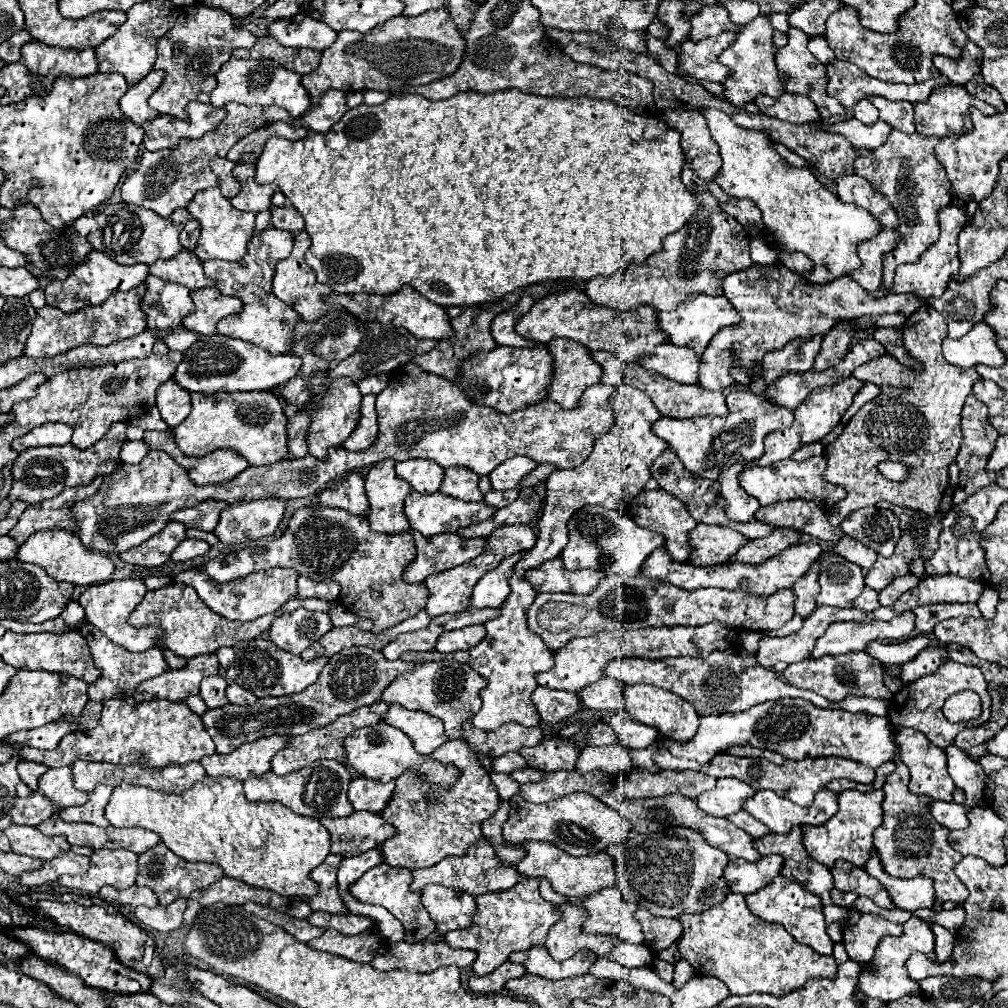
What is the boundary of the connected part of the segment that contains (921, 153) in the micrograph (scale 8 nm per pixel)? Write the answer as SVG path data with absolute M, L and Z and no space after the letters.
M893 130L889 140L871 152L867 158L855 160L855 172L863 176L877 192L889 198L891 206L897 210L899 228L897 232L903 234L903 242L887 254L885 268L883 268L883 294L891 290L895 268L905 263L914 263L919 260L919 254L939 238L939 220L937 214L945 208L951 200L949 196L949 178L945 168L935 156L935 144L939 138L927 138L917 132L905 134L901 130Z

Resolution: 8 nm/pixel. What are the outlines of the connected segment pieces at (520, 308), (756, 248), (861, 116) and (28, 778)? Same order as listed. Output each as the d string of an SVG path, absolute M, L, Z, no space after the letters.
M523 294L523 298L517 302L515 310L503 312L503 314L499 314L499 318L495 318L495 322L491 324L491 334L493 334L497 344L515 346L515 348L535 348L535 346L545 348L547 346L547 344L541 344L541 342L527 340L527 338L523 338L515 332L515 322L521 320L531 306L533 306L531 298L527 298L527 294Z
M760 238L750 239L750 256L754 264L762 266L773 265L778 262L778 252Z
M869 100L857 102L853 110L855 110L855 118L857 118L857 120L861 120L861 122L875 122L875 120L879 120L877 108L875 108Z
M19 762L17 764L17 772L21 776L21 780L31 788L31 790L37 790L37 782L41 778L41 774L47 772L47 766L43 764L33 764L33 762Z

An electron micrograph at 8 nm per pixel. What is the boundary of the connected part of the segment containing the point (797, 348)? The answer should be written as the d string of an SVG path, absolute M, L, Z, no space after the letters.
M815 336L809 340L791 340L783 350L773 350L763 358L763 380L765 384L773 384L781 374L787 372L807 372L811 370L811 362L819 352L823 336Z

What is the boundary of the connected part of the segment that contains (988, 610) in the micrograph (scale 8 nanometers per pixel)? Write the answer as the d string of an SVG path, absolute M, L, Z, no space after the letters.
M985 586L983 593L977 601L977 606L984 618L991 619L995 616L995 606L999 604L999 596L991 586Z

